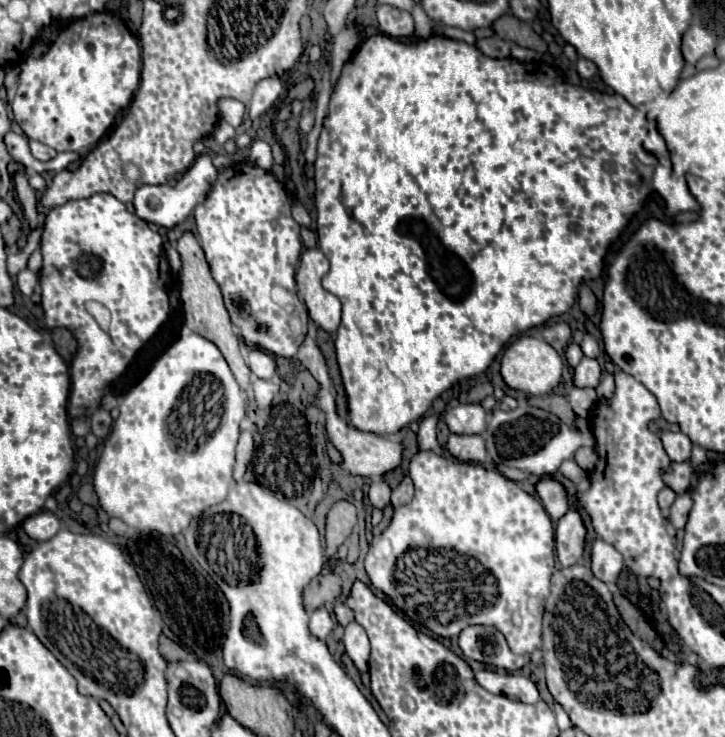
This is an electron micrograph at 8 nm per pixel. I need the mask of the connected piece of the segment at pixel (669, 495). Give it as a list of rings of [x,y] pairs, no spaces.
[[[664,487],[660,493],[658,493],[658,505],[660,505],[660,509],[662,509],[662,515],[666,517],[668,515],[668,507],[672,505],[672,501],[676,499],[676,493],[672,491],[672,489],[668,489],[668,487]]]

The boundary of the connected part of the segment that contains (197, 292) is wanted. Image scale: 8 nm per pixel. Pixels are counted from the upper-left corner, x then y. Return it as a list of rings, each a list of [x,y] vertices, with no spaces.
[[[184,231],[182,237],[176,241],[176,251],[180,253],[180,261],[182,261],[182,269],[180,269],[178,279],[180,279],[180,297],[182,297],[182,303],[184,303],[184,315],[186,315],[188,329],[192,329],[194,333],[212,341],[220,349],[220,353],[224,355],[224,359],[230,365],[236,381],[244,389],[248,389],[250,369],[248,369],[248,365],[242,357],[242,341],[232,333],[232,323],[230,323],[228,311],[224,307],[220,287],[216,285],[216,281],[210,275],[210,267],[204,259],[204,251],[200,249],[196,235],[192,231]]]

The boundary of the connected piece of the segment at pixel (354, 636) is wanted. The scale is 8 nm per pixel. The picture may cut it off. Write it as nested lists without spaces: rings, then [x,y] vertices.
[[[352,621],[344,627],[342,643],[344,643],[348,657],[358,667],[358,671],[366,673],[368,671],[368,657],[370,657],[370,641],[368,641],[366,631],[356,621]]]

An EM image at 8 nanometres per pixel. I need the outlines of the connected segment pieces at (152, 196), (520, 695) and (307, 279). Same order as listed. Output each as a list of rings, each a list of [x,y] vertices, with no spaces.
[[[202,153],[196,157],[196,161],[188,167],[188,171],[182,175],[182,179],[174,187],[170,187],[170,185],[142,185],[136,191],[134,201],[132,201],[136,207],[136,215],[148,223],[170,229],[170,227],[182,223],[194,211],[194,207],[200,205],[200,201],[204,201],[214,179],[216,179],[216,167],[212,163],[212,157],[208,153]]]
[[[480,669],[480,671],[476,671],[476,681],[490,693],[506,695],[506,697],[522,701],[522,703],[536,703],[540,699],[536,685],[528,677],[522,677],[522,675]]]
[[[314,247],[306,249],[300,257],[300,267],[296,271],[296,285],[298,285],[298,295],[302,295],[310,319],[322,327],[328,333],[334,333],[340,325],[340,299],[332,293],[328,293],[320,281],[328,273],[330,265],[324,253]]]

